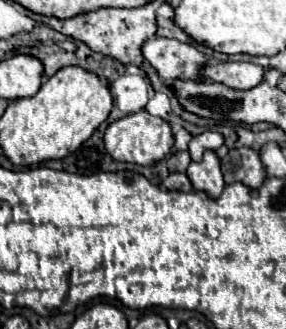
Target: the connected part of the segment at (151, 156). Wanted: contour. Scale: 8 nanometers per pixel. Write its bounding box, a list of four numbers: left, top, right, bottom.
[105,109,173,165]

